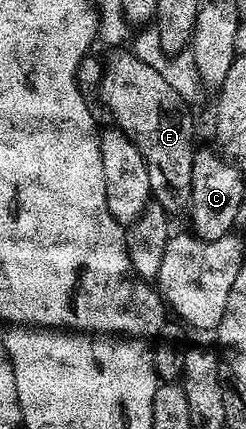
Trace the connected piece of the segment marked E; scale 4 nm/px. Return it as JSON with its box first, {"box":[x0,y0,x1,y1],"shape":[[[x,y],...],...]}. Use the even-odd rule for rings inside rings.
{"box":[99,48,197,216],"shape":[[[115,48],[110,53],[111,55],[105,58],[99,94],[103,98],[103,103],[109,108],[111,122],[122,134],[129,136],[133,144],[137,144],[137,152],[141,152],[145,160],[145,168],[149,168],[152,199],[159,202],[161,208],[165,208],[168,216],[176,216],[175,214],[181,213],[182,210],[184,213],[191,205],[193,156],[197,149],[195,122],[187,111],[188,103],[173,90],[172,85],[161,76],[160,72],[157,72],[156,68],[136,58],[130,49]]]}

